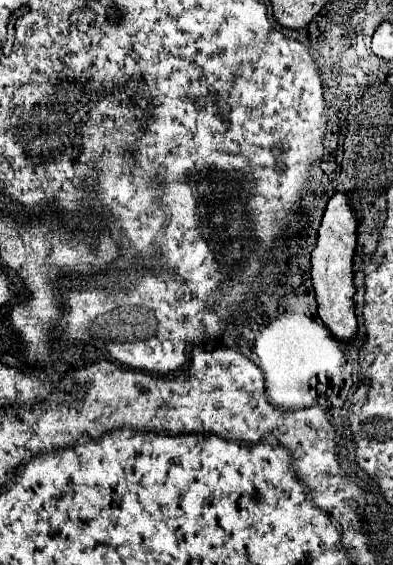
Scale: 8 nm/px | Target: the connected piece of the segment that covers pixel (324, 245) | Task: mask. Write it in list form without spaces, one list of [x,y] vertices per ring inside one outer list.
[[[338,192],[331,196],[327,203],[323,222],[319,226],[317,246],[311,252],[311,278],[313,288],[319,304],[319,316],[323,324],[331,330],[331,334],[341,340],[349,342],[357,336],[357,316],[355,316],[355,284],[353,284],[353,256],[357,248],[357,226],[359,220],[349,204],[349,198]]]

